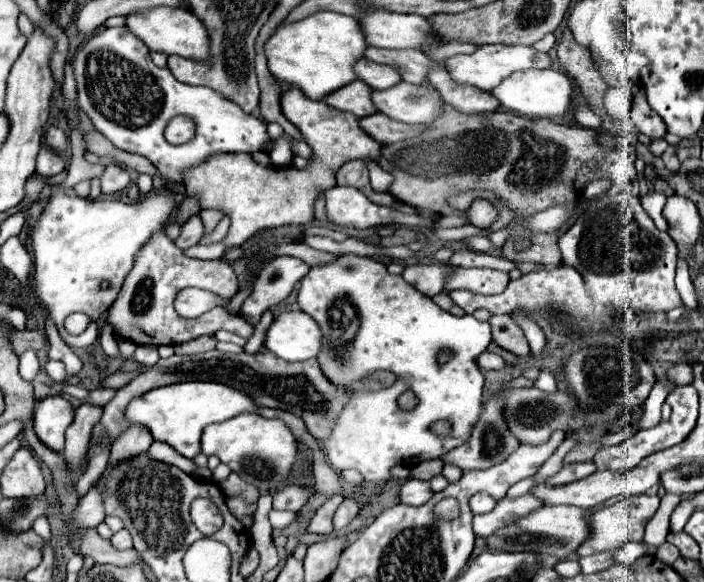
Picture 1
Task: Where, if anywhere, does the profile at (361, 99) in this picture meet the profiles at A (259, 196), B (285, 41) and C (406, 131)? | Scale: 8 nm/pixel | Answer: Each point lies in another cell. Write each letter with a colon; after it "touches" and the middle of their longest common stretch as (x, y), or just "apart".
A: touches (340, 109)
B: touches (338, 88)
C: touches (367, 115)

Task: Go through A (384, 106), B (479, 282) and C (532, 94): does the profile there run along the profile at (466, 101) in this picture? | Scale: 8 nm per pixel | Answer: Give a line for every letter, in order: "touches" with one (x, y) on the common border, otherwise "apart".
A: touches (437, 92)
B: apart
C: touches (495, 97)

